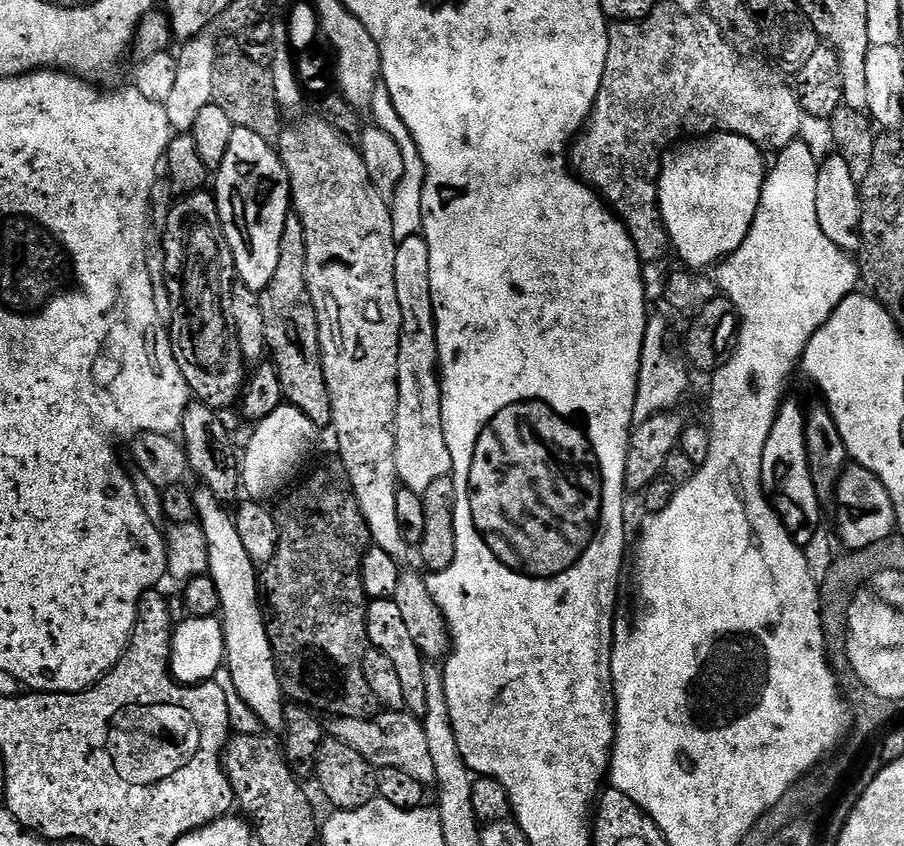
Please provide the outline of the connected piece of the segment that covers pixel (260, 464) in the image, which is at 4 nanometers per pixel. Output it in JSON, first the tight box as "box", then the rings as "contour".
{"box":[240,402,316,502],"contour":[[[287,402],[281,404],[265,420],[259,421],[254,427],[250,446],[242,452],[244,460],[242,459],[240,483],[243,495],[252,502],[268,502],[271,496],[279,497],[297,479],[296,471],[307,462],[308,455],[316,444],[316,435],[316,424],[310,422],[310,418],[302,414],[302,410]]]}

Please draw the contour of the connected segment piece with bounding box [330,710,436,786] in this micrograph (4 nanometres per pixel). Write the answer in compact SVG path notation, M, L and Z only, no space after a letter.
M384 710L370 720L360 718L335 717L331 735L335 739L346 742L350 750L358 750L366 762L370 762L373 768L393 768L410 774L419 784L425 786L435 785L434 762L430 759L430 750L426 743L426 730L421 717L412 715L407 710Z

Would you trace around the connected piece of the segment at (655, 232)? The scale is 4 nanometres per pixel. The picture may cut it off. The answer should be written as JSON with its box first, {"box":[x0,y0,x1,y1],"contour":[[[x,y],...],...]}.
{"box":[570,2,806,265],"contour":[[[671,2],[657,3],[654,11],[645,20],[622,20],[609,27],[606,70],[602,70],[602,86],[598,86],[598,98],[592,107],[592,115],[589,116],[587,124],[584,125],[582,131],[570,145],[570,168],[578,177],[580,183],[593,189],[596,195],[608,205],[611,211],[615,212],[616,217],[626,226],[626,230],[634,242],[634,250],[638,250],[638,258],[645,265],[658,263],[664,255],[669,255],[670,252],[668,231],[662,222],[660,203],[656,200],[658,198],[658,186],[660,185],[660,161],[663,153],[685,138],[710,136],[714,132],[729,132],[754,142],[765,153],[779,154],[782,149],[790,146],[801,135],[800,127],[806,123],[806,117],[800,108],[793,85],[791,83],[783,84],[779,80],[781,77],[771,67],[768,67],[769,69],[755,68],[754,65],[747,64],[743,59],[747,60],[737,49],[732,47],[731,42],[724,37],[722,30],[718,30],[718,26],[709,16],[684,12],[681,8],[673,6]]]}

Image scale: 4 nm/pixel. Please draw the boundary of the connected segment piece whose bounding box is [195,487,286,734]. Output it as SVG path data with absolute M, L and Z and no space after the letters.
M201 487L195 493L196 498L196 520L200 525L200 529L202 530L202 534L206 534L206 542L208 543L208 549L210 550L210 562L208 563L207 576L211 578L214 582L214 586L218 586L218 598L220 599L220 611L218 613L218 619L220 625L222 626L222 634L224 635L224 664L226 665L226 672L228 668L228 680L227 683L230 685L232 683L231 691L234 693L236 691L236 696L241 700L242 703L245 704L246 707L249 708L250 711L253 712L254 715L257 716L258 719L261 720L262 723L265 724L267 731L272 734L280 734L283 733L284 726L284 710L286 707L286 697L284 691L282 690L282 686L280 685L280 671L276 668L276 659L274 658L274 650L270 646L270 638L268 637L268 621L266 619L266 608L262 603L262 585L260 583L260 577L258 575L258 566L252 561L250 558L250 554L246 554L246 546L242 542L242 537L238 534L238 526L236 525L233 513L231 511L227 512L225 505L217 499L215 495L213 495L212 491L209 488Z

